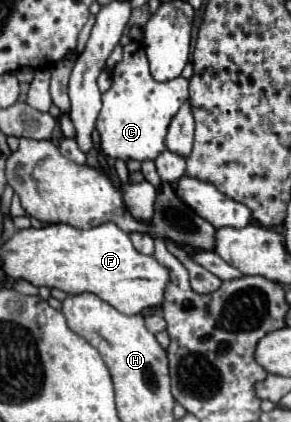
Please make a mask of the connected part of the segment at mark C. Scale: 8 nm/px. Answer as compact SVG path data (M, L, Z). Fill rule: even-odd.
M130 41L124 47L122 61L110 71L112 87L102 93L102 111L96 121L96 131L102 139L102 153L110 159L156 159L164 149L164 137L170 119L176 115L180 105L188 101L188 81L176 77L166 83L152 79L148 71L148 59L140 41Z

